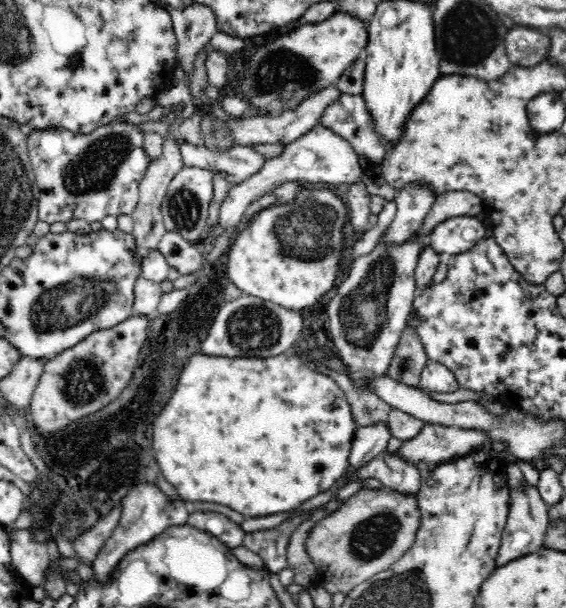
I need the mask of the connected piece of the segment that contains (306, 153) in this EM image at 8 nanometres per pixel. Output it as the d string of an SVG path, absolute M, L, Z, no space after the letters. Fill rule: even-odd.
M317 125L297 140L284 145L280 155L265 159L261 168L251 178L229 189L228 195L220 205L219 218L224 228L222 231L214 228L214 232L218 237L229 226L236 226L249 204L285 182L328 183L332 187L342 188L347 183L361 179L363 171L353 145L332 130Z

